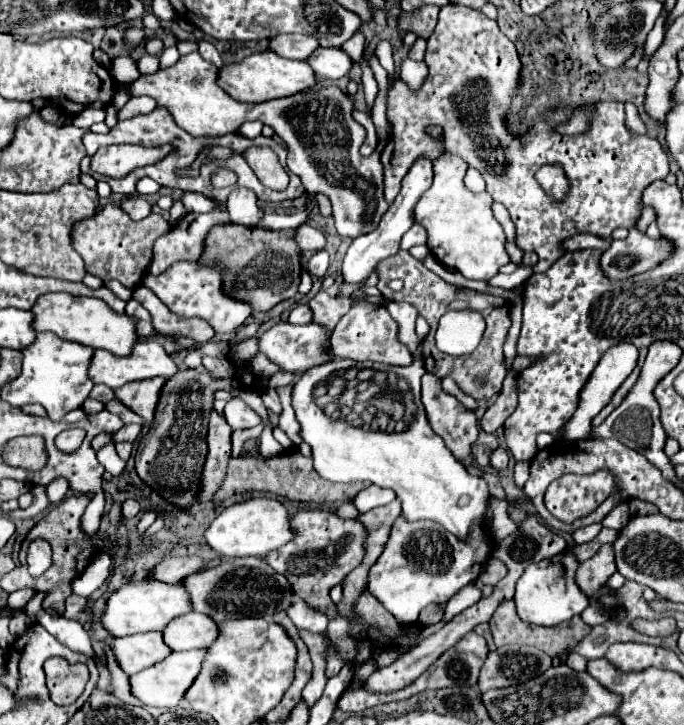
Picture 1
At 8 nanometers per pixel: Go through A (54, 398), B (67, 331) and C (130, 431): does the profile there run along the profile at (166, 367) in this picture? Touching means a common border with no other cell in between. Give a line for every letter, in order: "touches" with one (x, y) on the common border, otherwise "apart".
A: touches (89, 368)
B: touches (115, 353)
C: apart

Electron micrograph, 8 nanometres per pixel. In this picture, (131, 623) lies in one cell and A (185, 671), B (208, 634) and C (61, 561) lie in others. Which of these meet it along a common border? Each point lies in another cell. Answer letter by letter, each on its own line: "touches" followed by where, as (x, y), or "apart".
A: apart
B: touches (176, 617)
C: apart

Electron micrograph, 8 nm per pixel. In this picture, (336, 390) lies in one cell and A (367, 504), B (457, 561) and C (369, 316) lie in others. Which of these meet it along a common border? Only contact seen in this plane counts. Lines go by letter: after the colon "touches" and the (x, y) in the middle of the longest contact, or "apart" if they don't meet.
A: touches (385, 488)
B: touches (447, 529)
C: touches (375, 361)

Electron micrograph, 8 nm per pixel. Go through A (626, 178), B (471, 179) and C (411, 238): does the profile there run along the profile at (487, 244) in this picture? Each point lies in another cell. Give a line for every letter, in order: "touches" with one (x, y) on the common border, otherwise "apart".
A: touches (452, 153)
B: touches (467, 187)
C: touches (425, 229)

